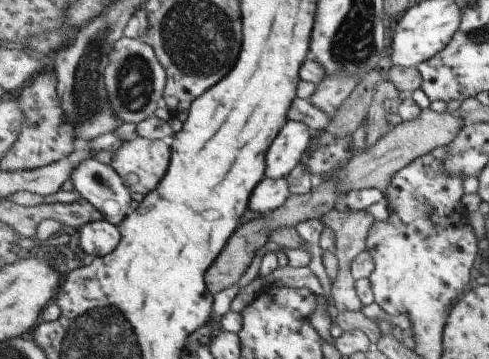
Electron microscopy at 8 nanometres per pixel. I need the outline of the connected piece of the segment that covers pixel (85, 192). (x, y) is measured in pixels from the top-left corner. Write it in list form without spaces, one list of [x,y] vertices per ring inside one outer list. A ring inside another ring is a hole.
[[[87,158],[73,170],[70,179],[82,197],[99,208],[104,219],[117,227],[131,212],[131,191],[110,164]]]

